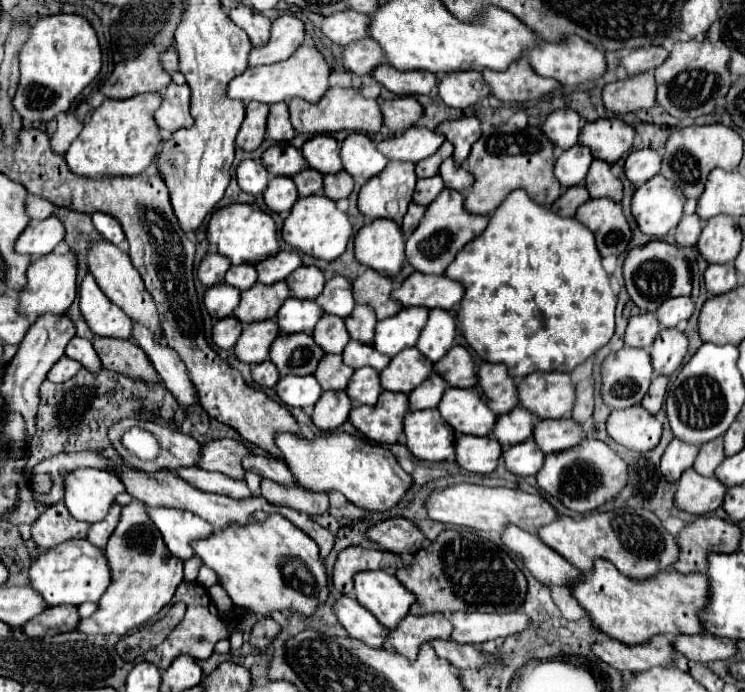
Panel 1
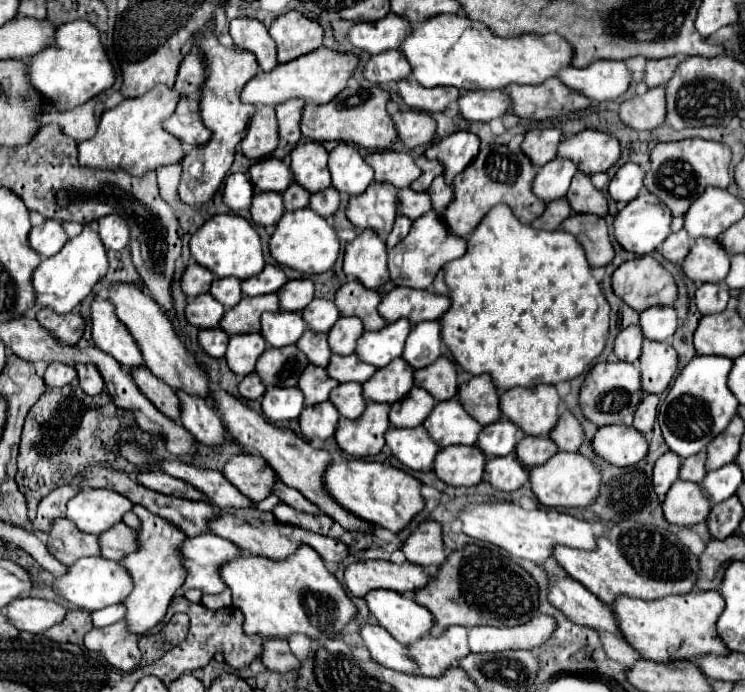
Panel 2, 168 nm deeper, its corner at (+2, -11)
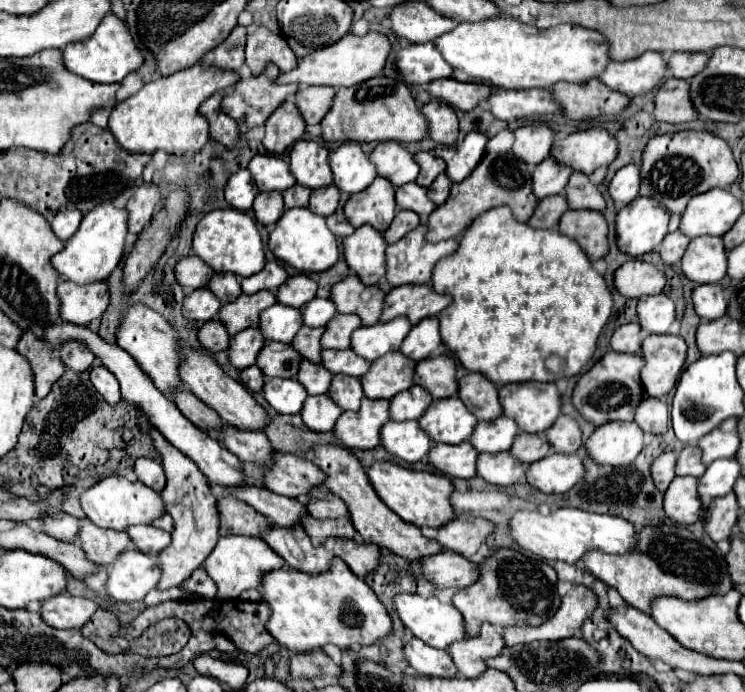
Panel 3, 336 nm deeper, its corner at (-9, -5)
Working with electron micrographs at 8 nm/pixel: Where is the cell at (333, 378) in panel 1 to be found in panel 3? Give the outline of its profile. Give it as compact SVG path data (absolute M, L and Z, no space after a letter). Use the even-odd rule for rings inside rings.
M302 359L296 379L306 389L308 395L322 395L322 393L328 393L328 389L330 389L332 373L328 373L322 365L316 365L316 363Z

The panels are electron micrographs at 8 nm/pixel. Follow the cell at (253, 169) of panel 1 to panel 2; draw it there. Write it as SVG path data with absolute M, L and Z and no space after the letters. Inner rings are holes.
M233 173L225 179L225 189L223 189L223 201L229 209L239 211L239 209L249 209L253 201L255 189L251 179L245 173Z

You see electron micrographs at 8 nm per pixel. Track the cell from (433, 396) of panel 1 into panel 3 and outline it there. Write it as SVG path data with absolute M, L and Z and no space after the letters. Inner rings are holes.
M412 385L410 389L406 389L404 393L398 393L396 397L390 399L390 419L392 421L410 421L410 419L418 419L426 405L430 405L432 397L426 393L426 389Z

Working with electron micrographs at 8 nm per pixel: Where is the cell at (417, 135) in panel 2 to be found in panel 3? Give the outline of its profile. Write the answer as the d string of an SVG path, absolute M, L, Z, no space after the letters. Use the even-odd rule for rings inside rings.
M438 99L422 107L422 115L430 123L430 139L442 145L454 145L458 139L458 117L454 109Z

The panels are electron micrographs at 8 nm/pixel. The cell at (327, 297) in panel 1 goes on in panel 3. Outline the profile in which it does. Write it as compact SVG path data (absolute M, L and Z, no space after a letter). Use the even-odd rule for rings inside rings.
M314 297L312 301L308 301L308 305L304 305L300 309L300 313L304 317L304 325L308 325L308 327L324 327L336 315L336 307L332 305L330 299Z

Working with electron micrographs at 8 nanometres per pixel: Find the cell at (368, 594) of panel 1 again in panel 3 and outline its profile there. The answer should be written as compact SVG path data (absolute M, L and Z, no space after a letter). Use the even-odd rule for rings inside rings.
M396 595L394 597L396 603L396 611L402 619L402 623L412 631L414 637L422 639L424 643L428 643L430 647L436 649L448 649L452 643L466 639L466 629L464 629L464 617L458 613L458 609L450 603L442 603L438 597L420 597L420 595Z

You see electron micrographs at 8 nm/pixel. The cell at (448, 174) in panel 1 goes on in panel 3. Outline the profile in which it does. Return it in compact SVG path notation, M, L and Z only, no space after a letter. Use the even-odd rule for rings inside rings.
M442 173L434 179L434 183L428 187L428 197L436 203L436 205L442 205L446 199L448 199L448 191L450 191L450 181L448 177Z

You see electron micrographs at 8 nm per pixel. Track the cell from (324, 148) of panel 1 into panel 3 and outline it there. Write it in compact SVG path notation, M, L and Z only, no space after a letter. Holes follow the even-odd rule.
M296 141L290 151L290 173L296 183L308 189L326 187L332 183L328 165L328 149L316 141Z

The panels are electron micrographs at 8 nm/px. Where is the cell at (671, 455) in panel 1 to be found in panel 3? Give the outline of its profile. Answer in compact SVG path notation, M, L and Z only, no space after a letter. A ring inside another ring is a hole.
M662 453L660 457L656 457L656 461L652 463L650 471L652 471L652 479L658 491L666 491L670 481L676 477L674 473L674 465L676 465L676 453Z

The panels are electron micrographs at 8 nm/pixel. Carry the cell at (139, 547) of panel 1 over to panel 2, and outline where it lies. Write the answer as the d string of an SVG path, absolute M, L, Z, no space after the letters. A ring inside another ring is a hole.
M133 507L133 513L139 517L141 527L137 529L137 551L129 553L121 559L121 565L129 571L133 579L133 591L123 601L127 607L127 613L123 617L127 631L135 635L143 635L149 629L153 629L157 623L163 621L167 607L177 593L177 589L183 585L185 575L181 575L181 567L177 567L177 559L173 559L173 547L181 543L185 535L177 531L177 527L169 527L165 519L157 519L157 515L145 511L145 507Z

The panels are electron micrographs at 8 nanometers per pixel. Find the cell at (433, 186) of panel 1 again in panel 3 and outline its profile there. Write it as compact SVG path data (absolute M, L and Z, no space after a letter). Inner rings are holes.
M406 183L402 187L396 187L396 203L398 209L410 209L414 213L420 215L420 219L424 221L436 205L432 205L432 201L426 195L426 189L416 185L416 183Z

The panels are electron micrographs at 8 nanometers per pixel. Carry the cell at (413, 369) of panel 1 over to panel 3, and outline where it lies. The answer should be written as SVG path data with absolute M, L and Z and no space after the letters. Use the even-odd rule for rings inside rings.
M398 351L386 353L384 357L372 361L368 373L360 377L364 395L368 399L390 399L400 391L412 387L416 363Z

